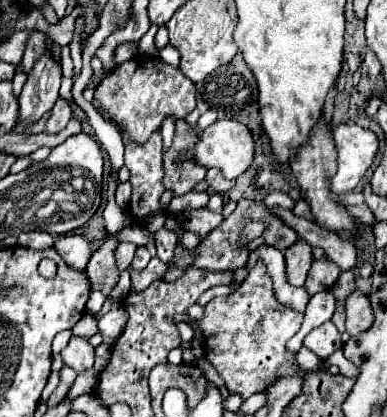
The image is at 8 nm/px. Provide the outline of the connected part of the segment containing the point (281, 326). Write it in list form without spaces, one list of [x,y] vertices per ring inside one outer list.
[[[259,264],[233,294],[213,298],[205,306],[205,316],[199,320],[205,358],[225,380],[229,394],[247,398],[257,392],[265,392],[277,382],[277,378],[301,372],[297,354],[287,350],[287,342],[297,334],[301,320],[301,312],[275,302],[275,296],[271,294],[271,278],[267,278],[265,266]]]

